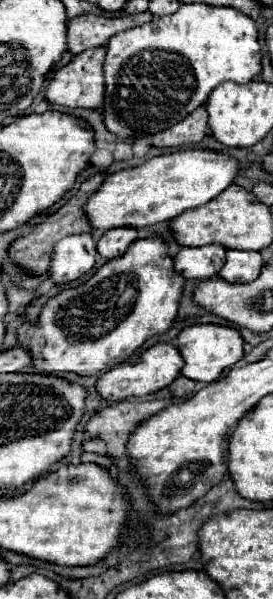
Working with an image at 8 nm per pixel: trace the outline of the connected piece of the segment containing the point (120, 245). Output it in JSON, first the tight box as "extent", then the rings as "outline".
{"extent":[96,228,136,260],"outline":[[[112,228],[96,242],[96,248],[100,256],[104,256],[106,260],[112,260],[122,256],[134,240],[136,240],[134,228]]]}

